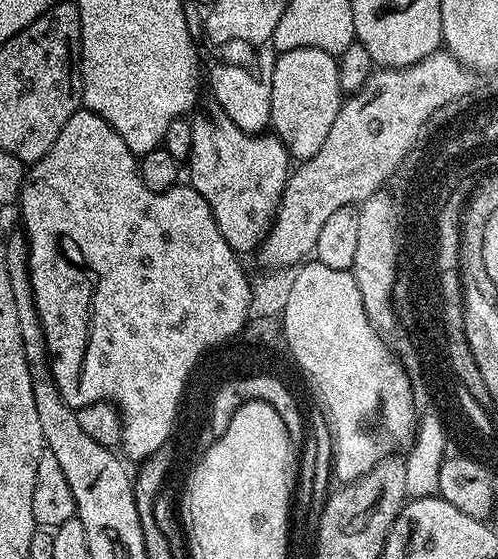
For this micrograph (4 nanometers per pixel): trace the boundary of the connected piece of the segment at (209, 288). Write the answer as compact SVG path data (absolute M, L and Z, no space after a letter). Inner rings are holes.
M79 108L61 127L61 135L57 135L57 143L49 147L40 161L34 162L26 170L23 189L19 192L17 209L23 212L23 225L28 240L28 265L30 267L31 286L34 291L35 306L42 321L43 333L46 335L48 360L51 363L51 374L55 385L68 406L80 409L98 401L108 402L119 409L124 409L126 416L126 445L129 451L126 456L138 463L153 455L153 451L164 448L167 442L163 437L172 438L172 433L180 416L180 402L184 400L184 392L188 387L185 374L194 365L200 364L202 353L210 351L214 345L227 341L238 335L247 325L245 315L250 307L253 294L253 281L247 278L243 270L240 254L235 253L225 243L225 235L217 227L213 219L213 211L209 211L209 203L201 199L201 195L190 184L180 183L174 189L164 193L154 193L145 187L139 174L139 161L135 154L125 147L125 139L113 131L111 124L101 115L85 108ZM127 325L139 325L139 365L87 365L87 353L91 353L91 341L111 341L111 345L119 345L119 333L127 329Z

